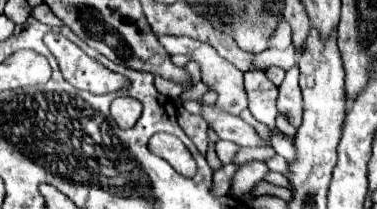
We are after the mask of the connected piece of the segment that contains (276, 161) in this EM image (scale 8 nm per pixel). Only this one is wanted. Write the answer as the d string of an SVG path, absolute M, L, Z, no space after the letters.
M276 155L268 160L266 160L266 164L271 171L279 172L284 176L289 175L289 167L284 158L279 155Z

